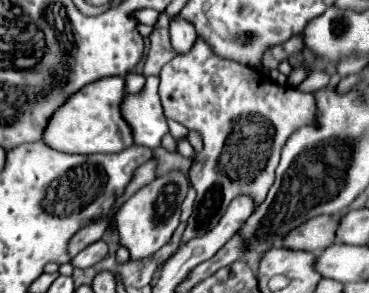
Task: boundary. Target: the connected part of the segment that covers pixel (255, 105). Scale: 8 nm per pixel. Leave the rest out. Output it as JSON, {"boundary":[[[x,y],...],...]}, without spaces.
{"boundary":[[[196,40],[188,54],[178,54],[170,60],[160,72],[160,100],[164,108],[164,116],[170,120],[180,122],[188,130],[196,130],[202,136],[204,150],[196,156],[190,168],[190,182],[196,188],[196,204],[194,212],[188,220],[184,240],[188,242],[194,236],[206,234],[212,226],[218,224],[222,214],[226,212],[228,204],[236,196],[252,196],[254,208],[264,202],[270,186],[274,184],[274,170],[280,160],[280,152],[288,140],[288,136],[304,124],[314,124],[316,104],[312,94],[300,92],[292,86],[280,86],[270,80],[266,70],[248,68],[244,64],[236,64],[234,60],[224,60],[204,44],[204,40]]]}

